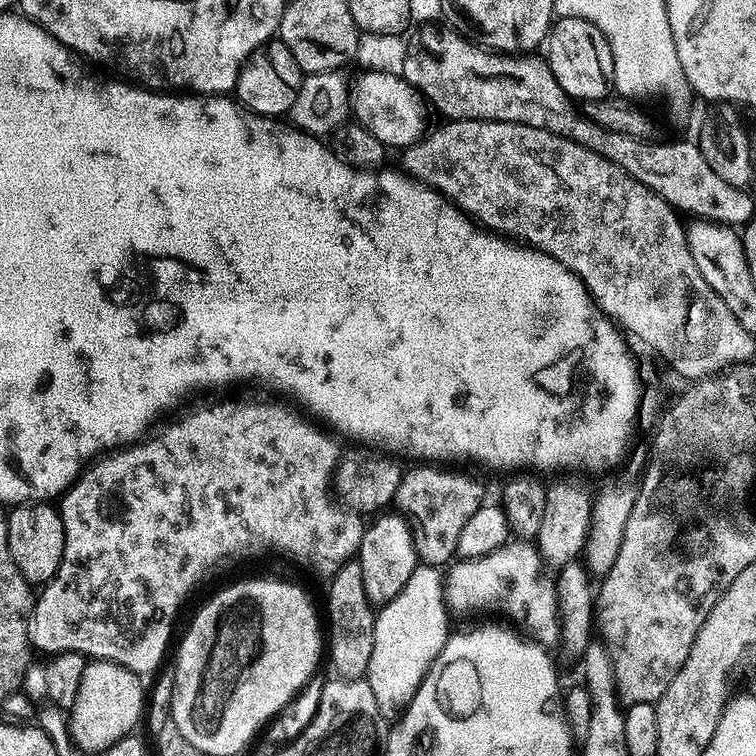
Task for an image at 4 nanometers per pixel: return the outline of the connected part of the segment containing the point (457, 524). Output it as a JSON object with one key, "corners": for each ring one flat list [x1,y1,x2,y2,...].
{"corners":[[416,466,403,473,394,501,399,515,408,521,417,557,428,566,444,566,456,556,458,538,466,522,486,503,484,488,464,472,447,472,444,466]]}

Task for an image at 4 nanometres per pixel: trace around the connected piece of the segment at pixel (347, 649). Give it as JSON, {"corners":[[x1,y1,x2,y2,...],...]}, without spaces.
{"corners":[[359,559,347,560,327,581,328,624,326,620,326,652,332,655,335,675,342,680,358,680,367,673,370,650,374,650,374,605,366,598,362,586,362,566]]}

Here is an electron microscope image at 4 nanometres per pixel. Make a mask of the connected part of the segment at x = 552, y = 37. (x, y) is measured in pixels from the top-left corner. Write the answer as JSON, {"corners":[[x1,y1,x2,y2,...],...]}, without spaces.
{"corners":[[577,16,559,17,546,37,547,48,548,69,554,74,558,86,562,86,564,93,573,101,603,100,613,91,614,58,598,26]]}

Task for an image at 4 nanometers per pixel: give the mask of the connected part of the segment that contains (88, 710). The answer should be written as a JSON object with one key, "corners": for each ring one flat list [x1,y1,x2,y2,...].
{"corners":[[102,660,85,663,78,698,66,718,72,743,81,753,107,753,114,742,137,731,136,723,139,720,141,723,146,712,146,688,140,684,143,684,141,677,117,664]]}

